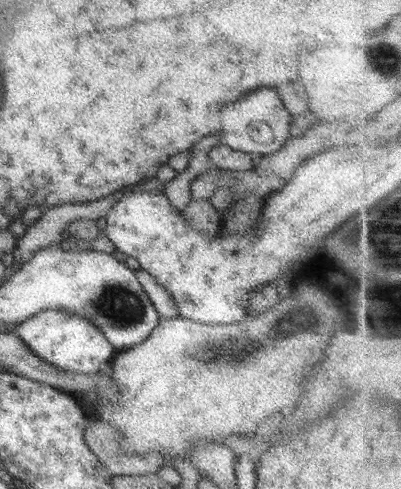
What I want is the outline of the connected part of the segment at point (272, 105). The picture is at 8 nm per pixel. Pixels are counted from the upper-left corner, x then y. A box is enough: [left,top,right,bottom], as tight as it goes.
[214,89,292,157]

